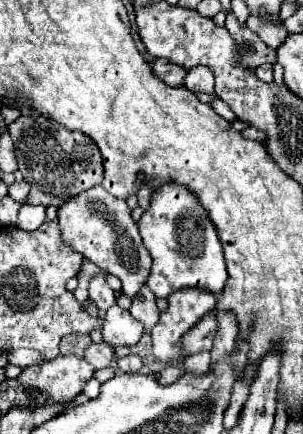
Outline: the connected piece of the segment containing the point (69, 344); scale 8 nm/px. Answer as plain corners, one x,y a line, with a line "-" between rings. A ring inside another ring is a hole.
72,333
72,335
64,335
60,341
60,353
72,353
82,357
82,353
86,351
86,347
92,343
90,335
82,335
82,333

